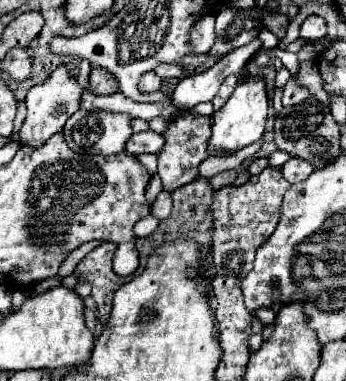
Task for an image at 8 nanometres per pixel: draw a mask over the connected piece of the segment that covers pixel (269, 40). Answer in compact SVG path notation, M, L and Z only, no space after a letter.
M260 21L257 22L257 24L260 30L258 38L262 41L263 47L265 48L277 47L279 44L279 39L267 28L262 27Z

